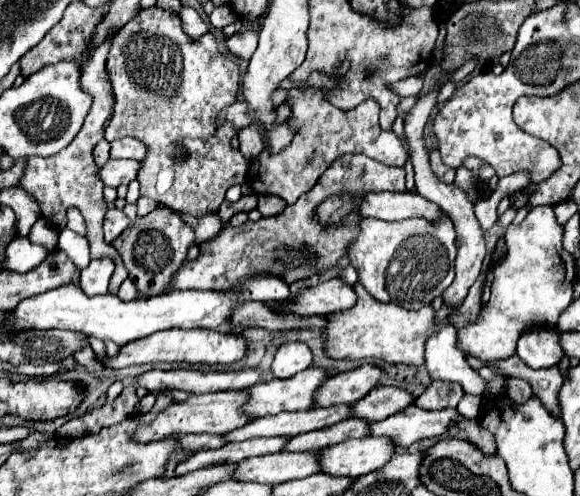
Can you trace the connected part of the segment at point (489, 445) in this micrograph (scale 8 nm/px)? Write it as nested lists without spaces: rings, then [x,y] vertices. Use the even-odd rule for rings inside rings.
[[[460,416],[458,426],[466,430],[468,442],[476,444],[476,448],[480,448],[484,454],[494,454],[494,450],[496,450],[496,448],[494,448],[494,440],[492,440],[492,436],[488,436],[488,432],[480,430],[478,420],[468,420],[468,418]]]

